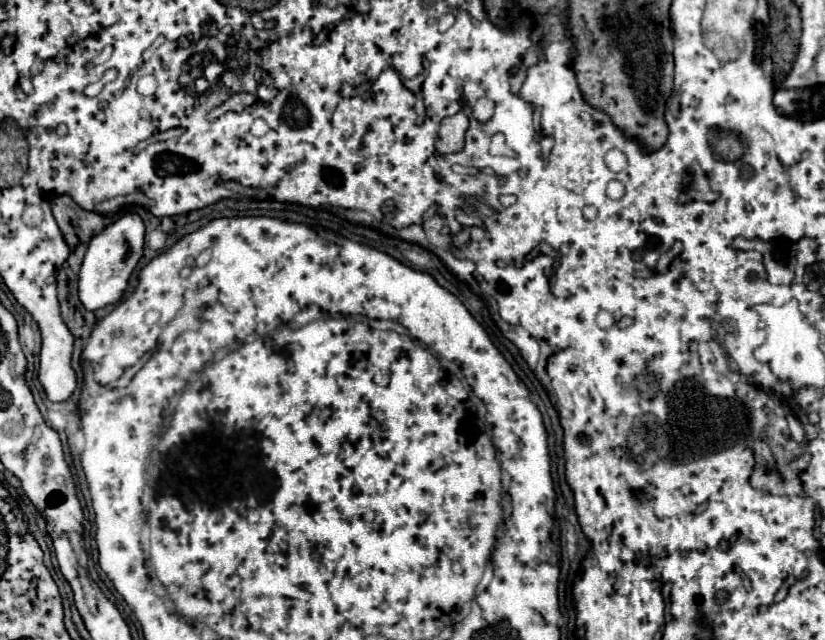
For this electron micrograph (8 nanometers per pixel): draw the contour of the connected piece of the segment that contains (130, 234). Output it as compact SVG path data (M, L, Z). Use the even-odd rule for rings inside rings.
M127 212L113 222L115 226L103 228L87 244L87 252L79 270L79 298L87 310L97 310L107 304L115 304L129 284L129 276L143 256L145 226L139 214ZM139 224L139 226L137 226Z

